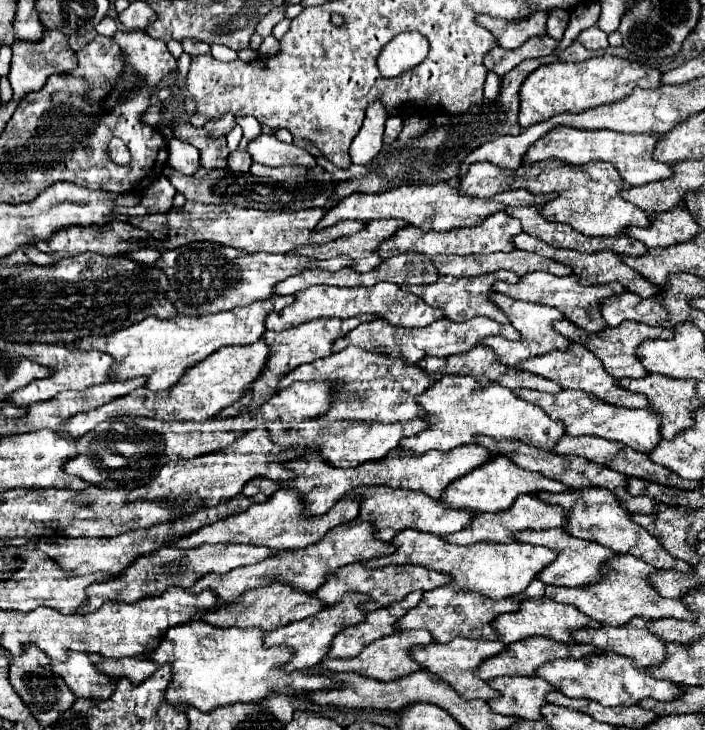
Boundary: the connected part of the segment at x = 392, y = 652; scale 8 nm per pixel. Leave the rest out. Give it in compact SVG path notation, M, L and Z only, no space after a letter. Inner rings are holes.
M398 630L390 636L384 636L372 644L368 644L358 656L354 658L324 658L320 662L322 668L330 670L330 672L356 672L360 676L368 676L368 678L374 678L374 680L382 680L382 682L390 682L390 680L396 680L396 678L402 678L406 674L412 674L416 670L420 670L420 664L416 664L414 660L410 660L408 656L408 650L416 644L428 644L432 642L432 636L430 632L426 630Z

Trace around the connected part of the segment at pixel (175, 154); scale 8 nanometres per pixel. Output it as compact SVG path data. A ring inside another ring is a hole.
M172 138L168 142L168 164L174 170L192 176L200 168L200 152L192 144Z

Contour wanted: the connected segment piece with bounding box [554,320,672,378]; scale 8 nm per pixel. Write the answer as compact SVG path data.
M556 320L554 322L554 328L558 334L564 334L568 336L570 342L580 342L582 346L586 346L588 350L592 350L592 354L596 354L596 358L600 358L604 362L604 370L608 370L608 374L612 374L614 378L644 378L648 372L642 368L640 360L636 358L636 348L640 342L644 342L646 338L672 338L672 330L668 328L662 328L662 326L648 326L648 324L640 324L640 322L622 322L620 326L616 328L606 328L602 332L596 332L596 334L590 334L590 332L584 332L580 330L578 326L574 326L572 322L566 322L566 320Z

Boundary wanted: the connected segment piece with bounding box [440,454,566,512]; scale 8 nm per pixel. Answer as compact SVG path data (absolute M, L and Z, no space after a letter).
M500 454L500 458L492 458L488 466L480 466L480 470L472 470L472 474L464 474L464 478L458 478L456 482L452 482L452 486L444 490L440 500L444 502L444 506L452 506L452 508L466 508L466 510L476 510L476 512L500 512L500 510L510 508L516 496L534 494L542 490L544 492L564 492L566 486L538 472L522 470L508 456Z

